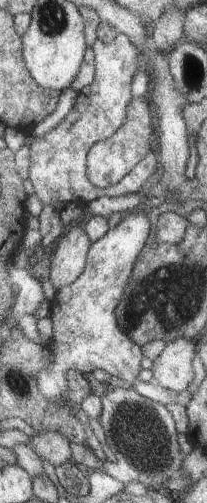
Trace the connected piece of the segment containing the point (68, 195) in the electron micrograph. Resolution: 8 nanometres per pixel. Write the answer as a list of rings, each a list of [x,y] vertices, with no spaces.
[[[120,34],[110,43],[96,41],[92,45],[95,53],[95,78],[90,85],[80,90],[80,97],[88,99],[87,105],[80,106],[77,121],[68,115],[57,128],[47,132],[43,137],[36,137],[30,143],[31,162],[29,180],[32,182],[35,194],[43,205],[51,205],[59,212],[64,205],[77,203],[84,206],[93,199],[102,197],[118,197],[128,193],[140,192],[144,183],[154,175],[158,167],[158,159],[154,153],[142,159],[116,185],[99,188],[92,185],[87,176],[87,155],[89,149],[100,140],[114,135],[121,125],[124,125],[128,102],[132,99],[131,85],[134,75],[140,70],[139,49]]]

